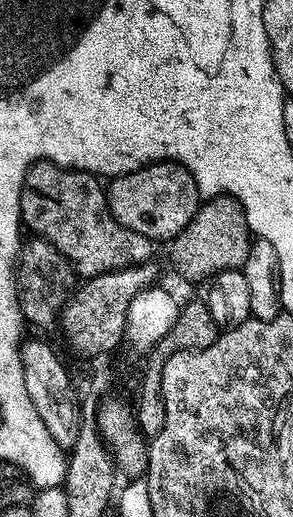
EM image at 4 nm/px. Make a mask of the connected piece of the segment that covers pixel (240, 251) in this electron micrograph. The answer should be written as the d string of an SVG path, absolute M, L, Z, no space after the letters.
M215 196L206 199L191 222L173 237L168 245L169 260L183 279L209 282L220 272L244 269L250 243L251 233L241 203L231 196Z

